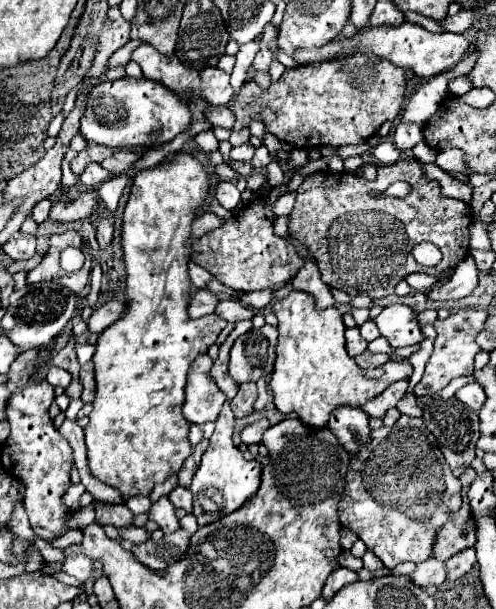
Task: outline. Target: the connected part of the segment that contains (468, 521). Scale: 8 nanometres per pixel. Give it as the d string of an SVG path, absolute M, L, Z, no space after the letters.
M467 467L465 473L459 477L459 481L463 485L463 493L461 493L463 505L457 511L457 515L453 519L449 519L449 523L445 523L441 527L441 533L437 533L437 537L435 537L433 557L439 561L447 561L455 553L475 545L475 519L473 519L471 505L467 499L467 491L475 477L477 477L477 473L473 471L473 467Z

